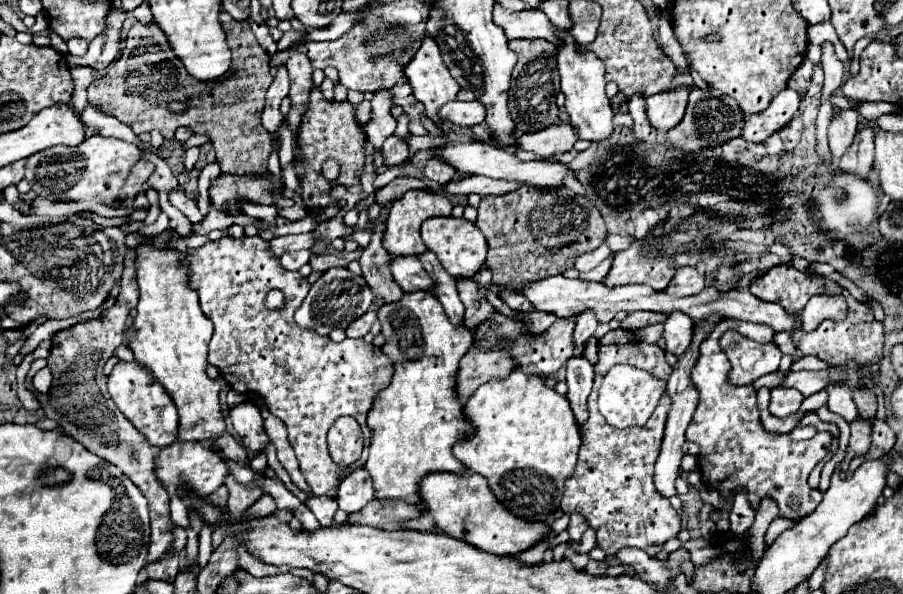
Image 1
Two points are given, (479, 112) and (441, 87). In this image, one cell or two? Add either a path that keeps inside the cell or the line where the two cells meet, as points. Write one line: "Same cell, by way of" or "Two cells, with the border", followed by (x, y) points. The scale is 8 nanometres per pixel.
Two cells, with the border (456, 100), (442, 105), (438, 109), (438, 115), (440, 119), (448, 120), (454, 125), (470, 128)

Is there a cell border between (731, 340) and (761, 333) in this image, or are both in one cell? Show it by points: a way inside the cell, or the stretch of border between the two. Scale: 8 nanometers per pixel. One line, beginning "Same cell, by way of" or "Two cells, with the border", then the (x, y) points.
Two cells, with the border (722, 351), (719, 340), (728, 329), (738, 331), (738, 333), (754, 340), (756, 343), (773, 342)

